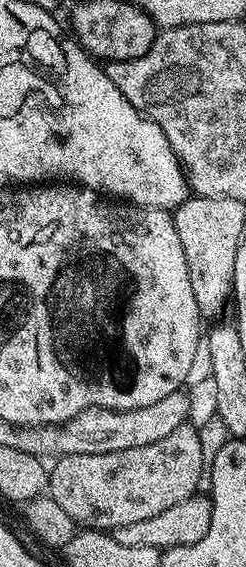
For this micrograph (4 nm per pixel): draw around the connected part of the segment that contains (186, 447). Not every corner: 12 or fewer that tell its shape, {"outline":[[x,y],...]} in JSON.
{"outline":[[195,425],[154,444],[55,459],[47,493],[114,532],[201,489]]}

